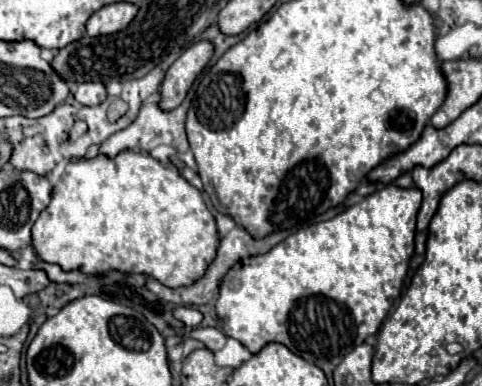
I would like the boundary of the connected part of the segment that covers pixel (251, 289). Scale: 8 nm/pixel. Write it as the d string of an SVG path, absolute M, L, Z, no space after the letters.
M383 186L335 218L291 234L265 256L255 256L237 264L221 280L219 296L215 300L223 332L239 340L251 354L257 354L271 342L279 342L293 354L305 356L309 362L323 360L323 356L329 362L339 362L355 346L377 334L391 306L401 296L409 262L415 254L415 230L421 200L423 192L415 186Z

